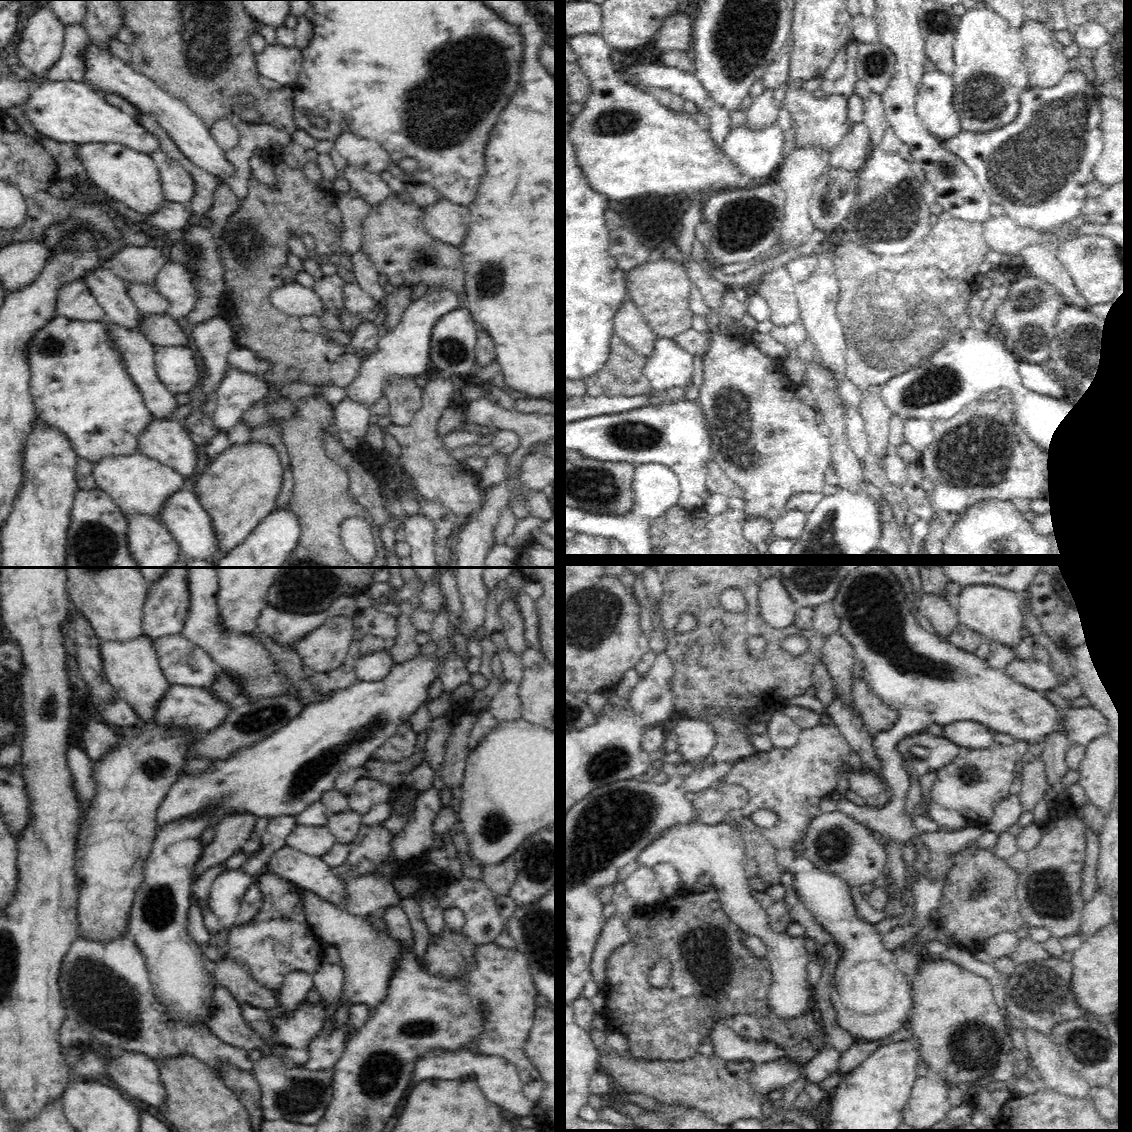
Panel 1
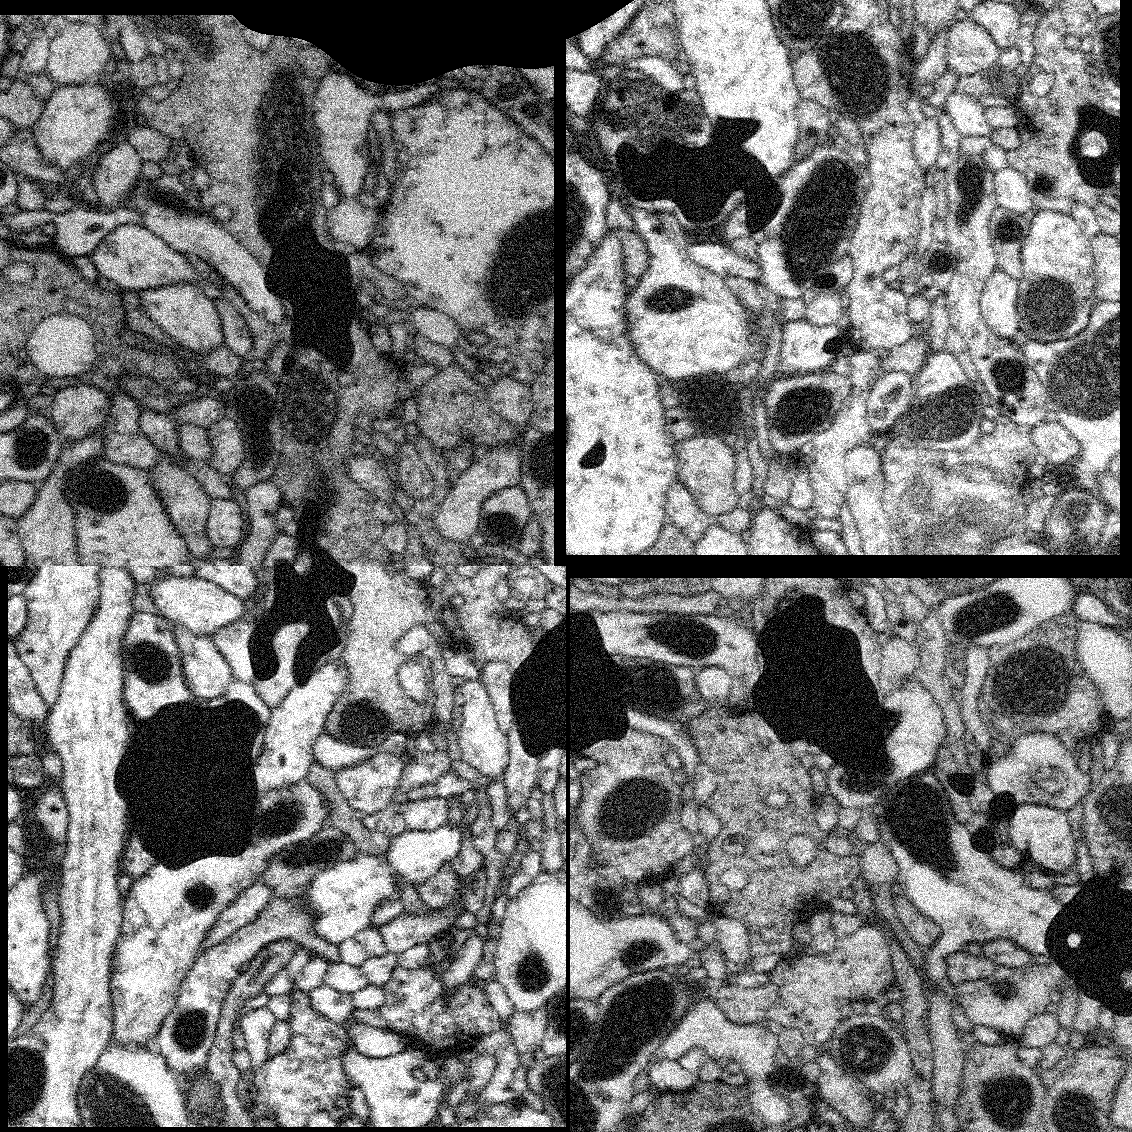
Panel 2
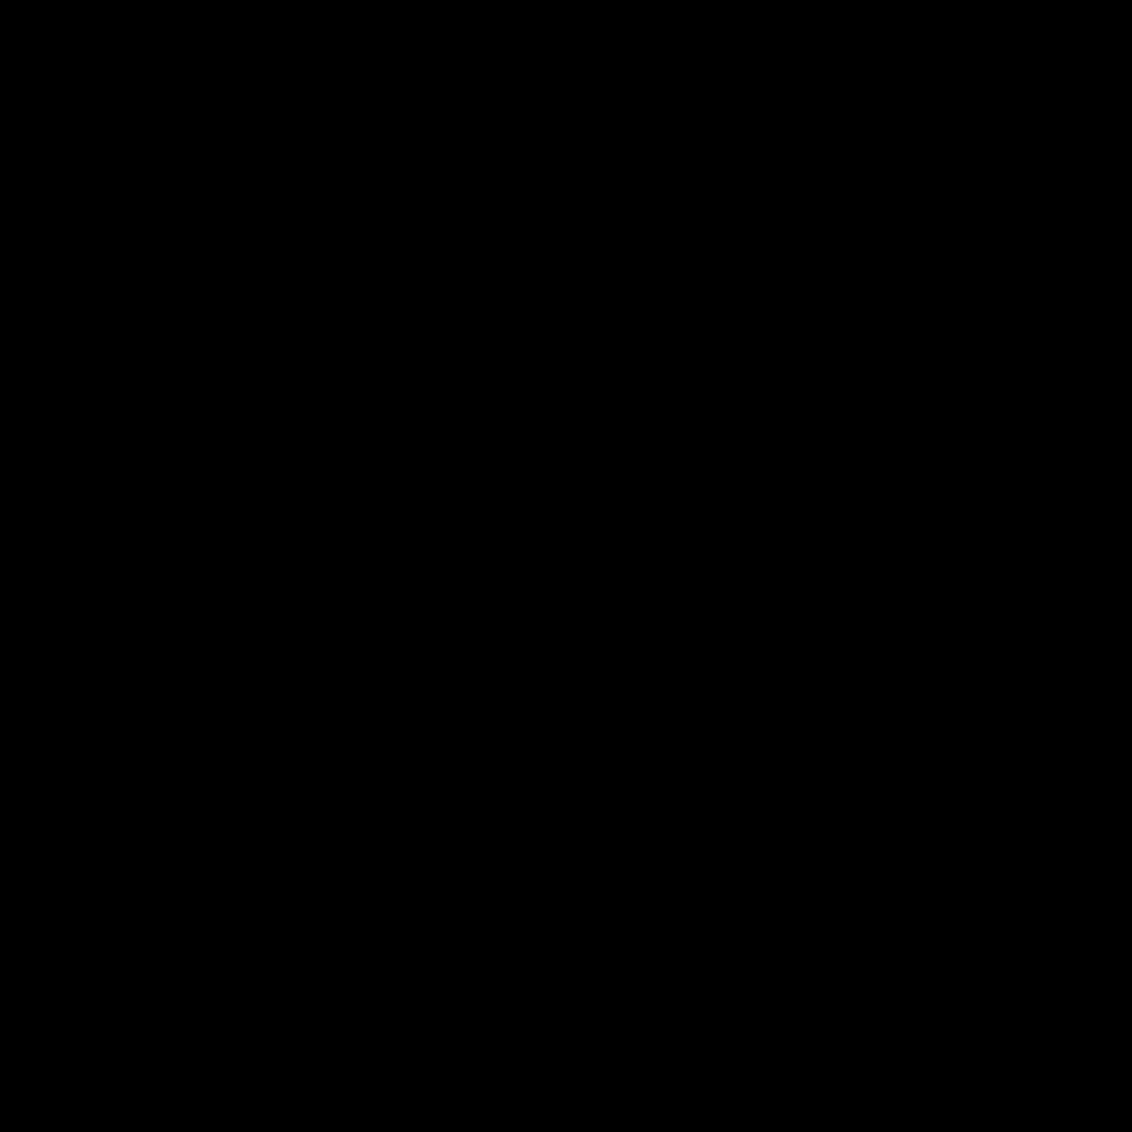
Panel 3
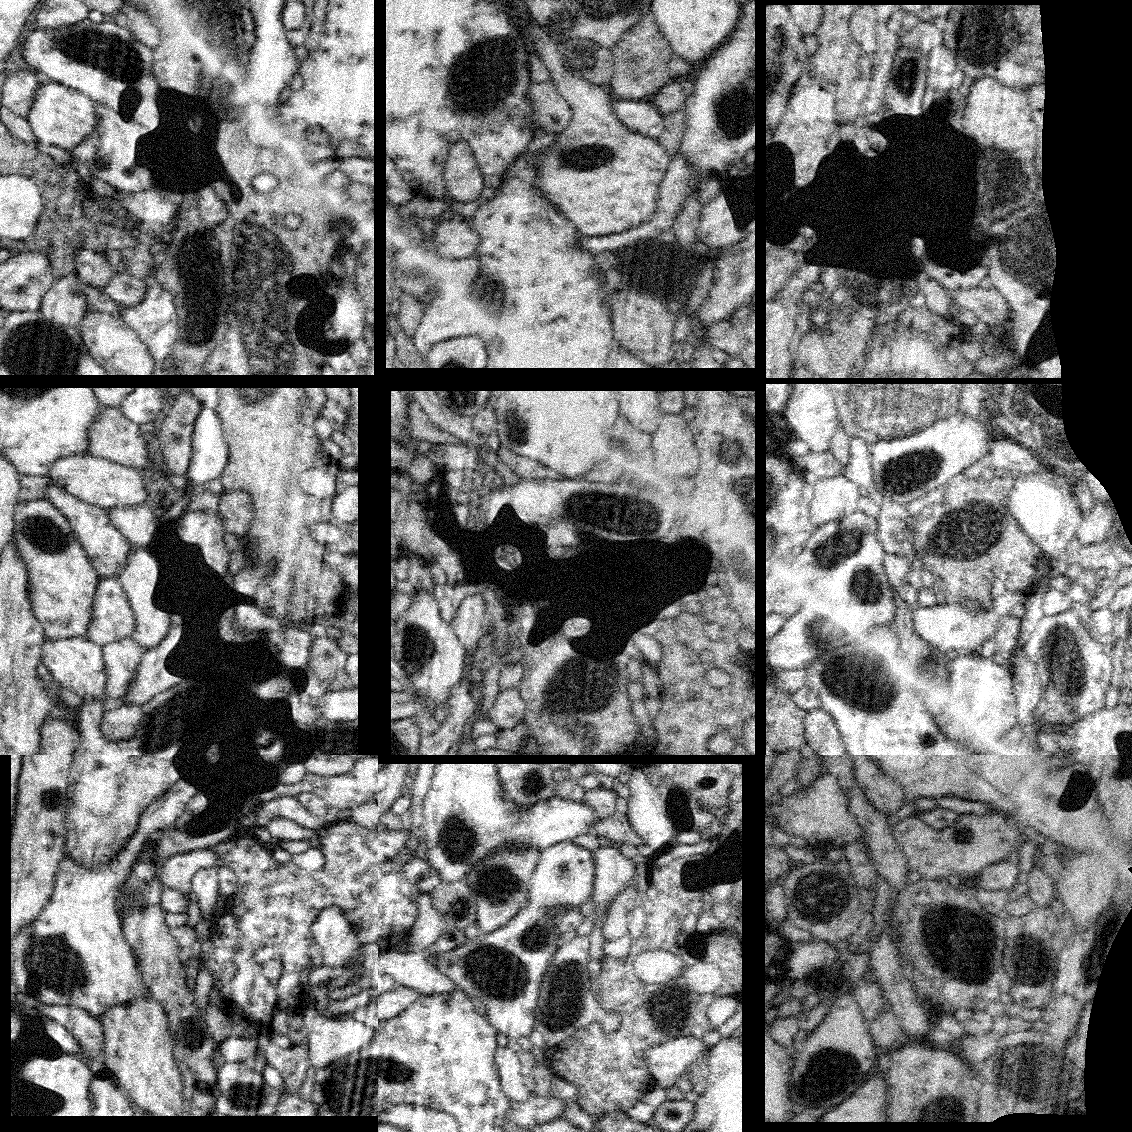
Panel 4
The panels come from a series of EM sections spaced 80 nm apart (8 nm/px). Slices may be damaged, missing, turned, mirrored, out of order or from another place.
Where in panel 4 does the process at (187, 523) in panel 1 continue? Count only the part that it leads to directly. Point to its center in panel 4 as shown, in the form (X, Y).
(139, 525)

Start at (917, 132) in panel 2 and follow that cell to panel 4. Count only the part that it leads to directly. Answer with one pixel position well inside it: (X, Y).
(862, 26)

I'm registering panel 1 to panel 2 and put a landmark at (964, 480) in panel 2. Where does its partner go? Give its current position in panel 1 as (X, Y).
(912, 282)

